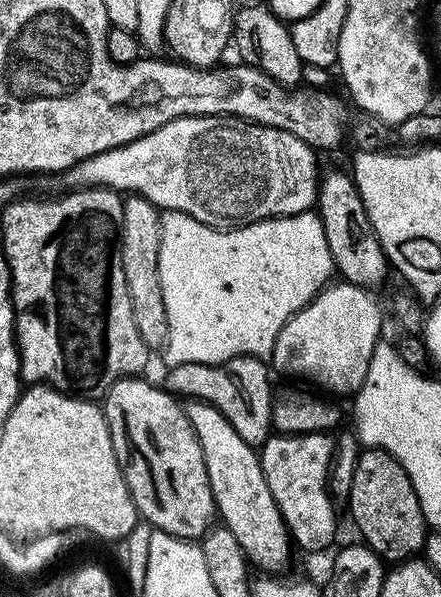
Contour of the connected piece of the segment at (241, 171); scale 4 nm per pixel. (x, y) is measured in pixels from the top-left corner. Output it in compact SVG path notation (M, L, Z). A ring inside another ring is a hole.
M182 116L179 119L168 122L156 130L152 130L147 136L136 138L119 148L104 150L104 154L96 154L76 166L72 166L67 172L61 173L62 188L66 190L77 190L80 188L112 188L119 194L133 194L142 196L148 202L152 202L160 210L168 212L182 212L192 218L196 218L202 225L219 230L229 230L242 227L246 224L254 224L256 221L274 219L277 216L295 216L298 213L309 212L317 205L318 172L317 151L307 146L302 139L287 131L276 130L274 127L264 127L263 124L254 124L246 120L238 120L231 116Z

